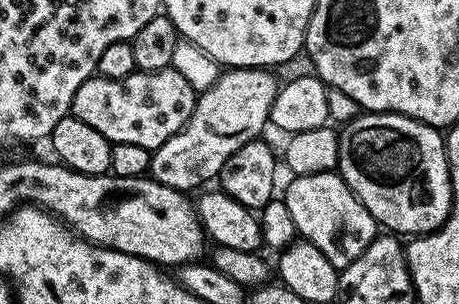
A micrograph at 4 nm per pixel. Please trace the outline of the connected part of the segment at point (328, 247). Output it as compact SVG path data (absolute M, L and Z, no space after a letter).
M338 172L318 173L295 177L287 185L285 200L289 207L289 215L293 215L298 236L305 241L312 241L333 263L333 267L342 271L369 247L369 243L377 236L377 222L373 215L361 204L355 193L345 184Z

